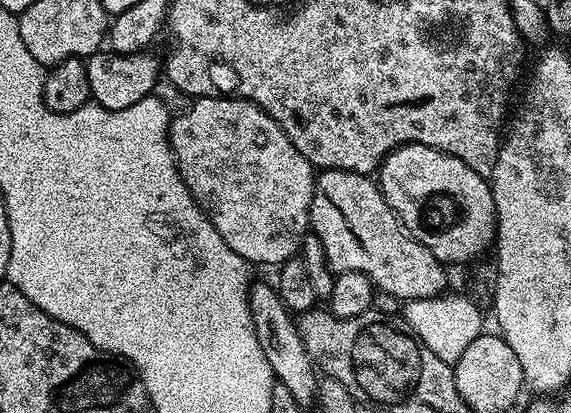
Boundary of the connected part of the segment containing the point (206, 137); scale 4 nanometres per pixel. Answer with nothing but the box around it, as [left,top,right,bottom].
[170,95,315,267]

